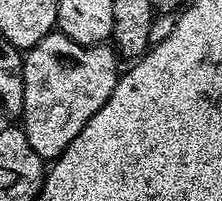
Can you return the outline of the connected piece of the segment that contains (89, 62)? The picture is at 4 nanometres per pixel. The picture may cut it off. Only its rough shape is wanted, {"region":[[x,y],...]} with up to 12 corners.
{"region":[[111,46],[27,48],[22,129],[56,158],[106,105]]}

